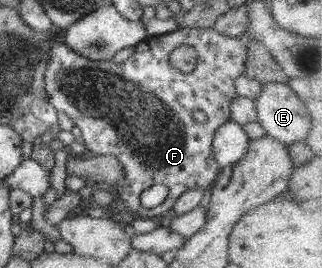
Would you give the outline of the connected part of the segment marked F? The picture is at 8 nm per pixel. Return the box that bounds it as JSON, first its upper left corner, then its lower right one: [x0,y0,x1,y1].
[44,27,255,218]

